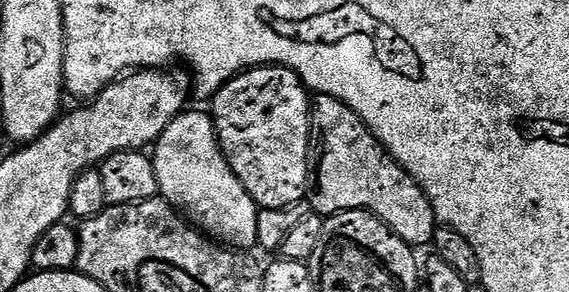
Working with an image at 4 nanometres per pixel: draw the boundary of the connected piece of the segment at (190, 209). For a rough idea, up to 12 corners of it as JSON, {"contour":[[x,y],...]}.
{"contour":[[207,111],[156,140],[159,195],[233,250],[257,247],[258,205]]}

